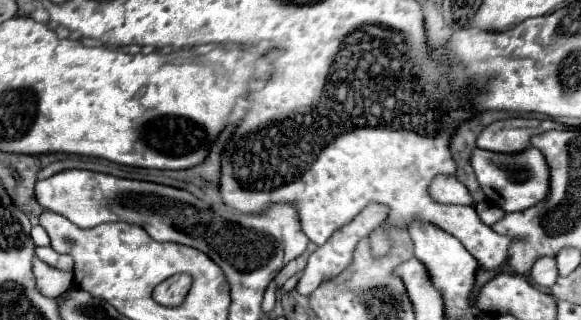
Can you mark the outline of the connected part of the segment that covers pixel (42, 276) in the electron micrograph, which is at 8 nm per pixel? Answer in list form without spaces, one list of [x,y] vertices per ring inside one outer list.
[[[37,258],[33,262],[33,274],[37,278],[37,290],[43,296],[57,298],[73,286],[73,274],[71,272],[61,272],[61,270],[49,268],[45,262],[41,262]]]

